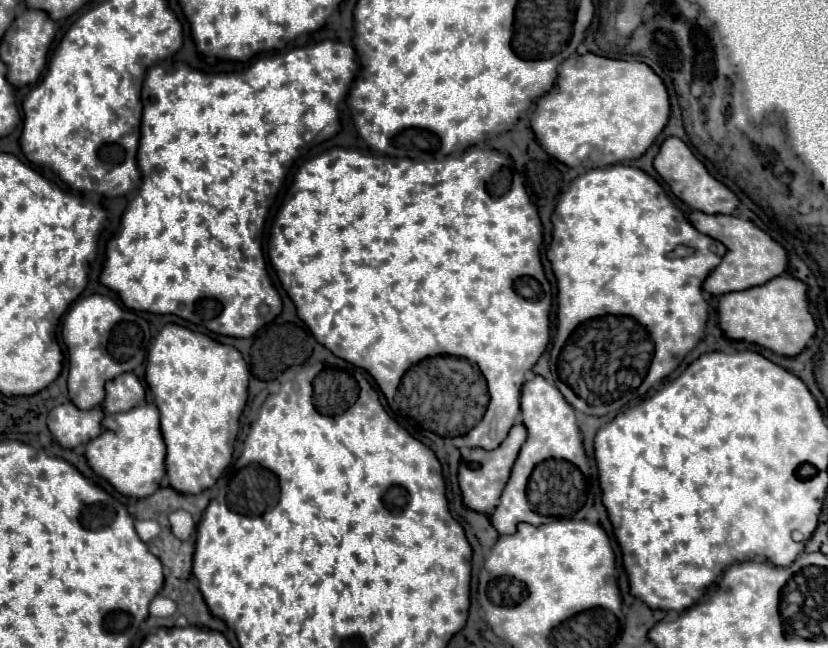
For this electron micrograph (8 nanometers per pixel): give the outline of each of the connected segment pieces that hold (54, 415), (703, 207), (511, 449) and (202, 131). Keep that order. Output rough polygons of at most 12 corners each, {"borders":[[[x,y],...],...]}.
{"borders":[[[70,401],[48,415],[62,449],[76,449],[102,433],[104,411],[80,411]],[[668,137],[654,169],[686,205],[728,215],[736,195]],[[526,429],[494,451],[470,449],[458,467],[466,507],[492,513]],[[354,47],[162,61],[100,281],[246,339],[288,169],[340,129]]]}

